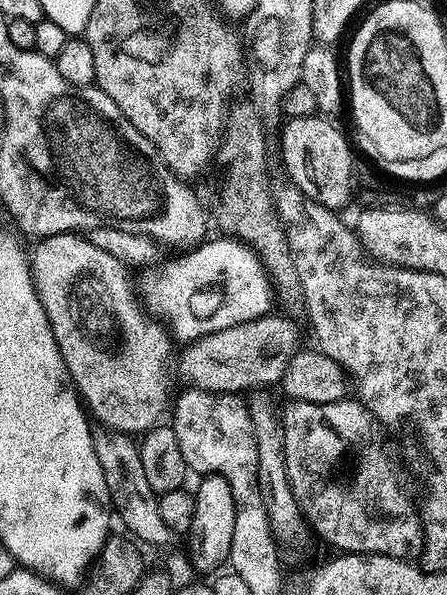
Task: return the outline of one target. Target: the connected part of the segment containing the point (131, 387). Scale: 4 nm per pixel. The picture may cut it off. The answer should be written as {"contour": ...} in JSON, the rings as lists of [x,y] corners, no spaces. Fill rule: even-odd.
{"contour":[[[76,232],[52,234],[35,244],[37,246],[30,250],[34,288],[38,292],[38,300],[42,300],[42,308],[46,308],[54,340],[87,413],[95,421],[97,418],[102,425],[109,426],[108,430],[117,435],[143,435],[163,419],[160,418],[163,414],[165,417],[169,413],[174,402],[174,338],[169,327],[164,322],[155,322],[140,307],[140,298],[128,275],[131,274],[129,267],[110,256],[110,252],[102,252],[102,248],[89,242],[87,237]]]}

